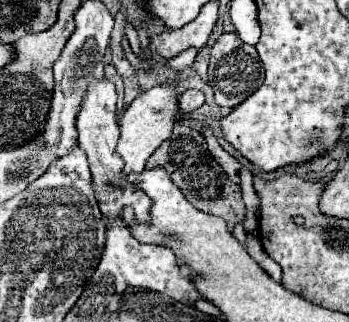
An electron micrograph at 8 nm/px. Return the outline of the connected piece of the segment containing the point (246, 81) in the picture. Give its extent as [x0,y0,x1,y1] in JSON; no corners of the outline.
[208,33,264,109]

